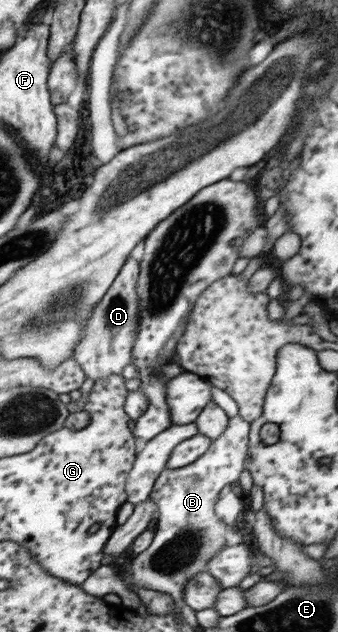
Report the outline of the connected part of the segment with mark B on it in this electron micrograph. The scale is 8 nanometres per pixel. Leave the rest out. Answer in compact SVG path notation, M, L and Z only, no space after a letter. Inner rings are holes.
M238 413L229 419L228 428L224 430L220 438L212 442L212 446L210 446L210 449L204 453L202 457L186 467L180 469L166 468L165 471L162 472L162 475L158 477L154 485L153 493L150 495L150 498L158 504L159 508L154 541L145 552L137 554L133 560L128 562L129 572L132 573L128 585L129 589L134 587L172 594L176 609L180 611L180 609L184 607L186 604L186 584L188 584L190 579L184 579L184 581L182 581L180 579L182 573L186 573L183 577L190 577L192 567L194 567L196 563L202 561L202 563L208 565L212 557L216 556L216 554L224 548L224 545L226 545L226 541L224 541L226 523L217 517L217 503L218 500L221 499L220 491L222 491L226 485L230 485L230 483L234 483L234 481L240 481L240 477L246 468L246 462L249 459L249 441L250 422L244 420L242 414Z

